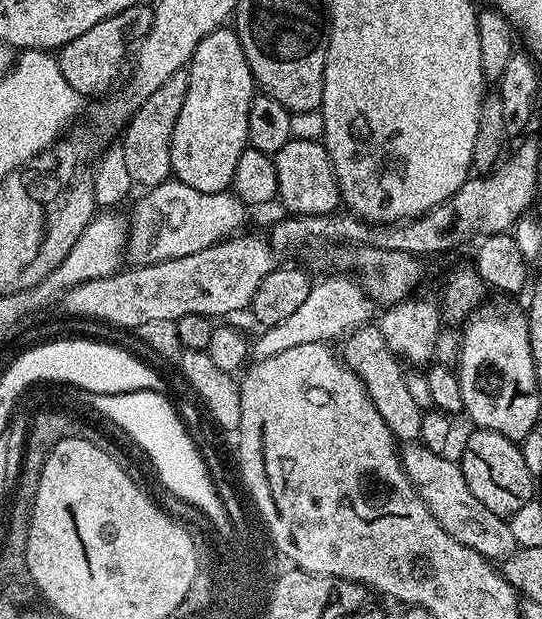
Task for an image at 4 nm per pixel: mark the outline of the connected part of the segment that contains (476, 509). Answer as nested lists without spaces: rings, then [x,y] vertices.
[[[409,441],[400,448],[401,467],[407,473],[411,485],[419,493],[419,497],[427,505],[427,509],[443,525],[455,541],[475,549],[484,559],[504,561],[508,555],[518,550],[519,545],[511,533],[508,522],[502,516],[491,513],[475,493],[467,485],[461,472],[460,462],[449,460],[448,454],[431,453],[420,441]]]

